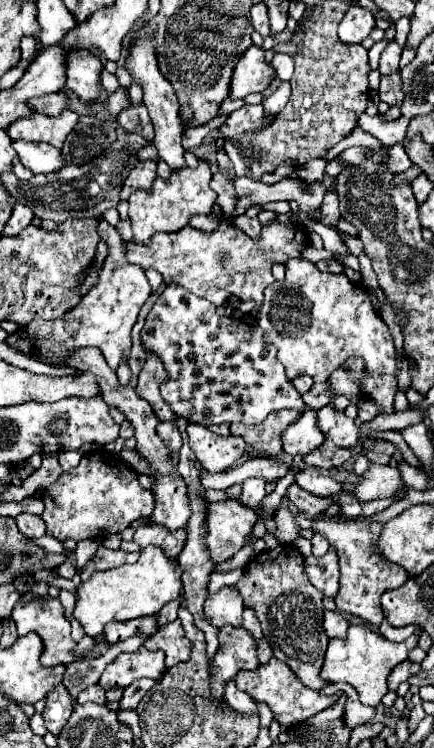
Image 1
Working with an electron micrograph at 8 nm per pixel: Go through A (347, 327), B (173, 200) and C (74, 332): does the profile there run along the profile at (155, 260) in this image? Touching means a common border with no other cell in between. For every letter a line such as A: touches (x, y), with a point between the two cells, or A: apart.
A: touches (263, 297)
B: touches (158, 232)
C: touches (129, 261)

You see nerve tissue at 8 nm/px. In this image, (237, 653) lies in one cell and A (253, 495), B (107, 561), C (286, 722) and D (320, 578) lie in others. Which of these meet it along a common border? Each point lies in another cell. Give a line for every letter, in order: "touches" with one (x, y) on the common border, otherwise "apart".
A: apart
B: apart
C: touches (244, 670)
D: apart

